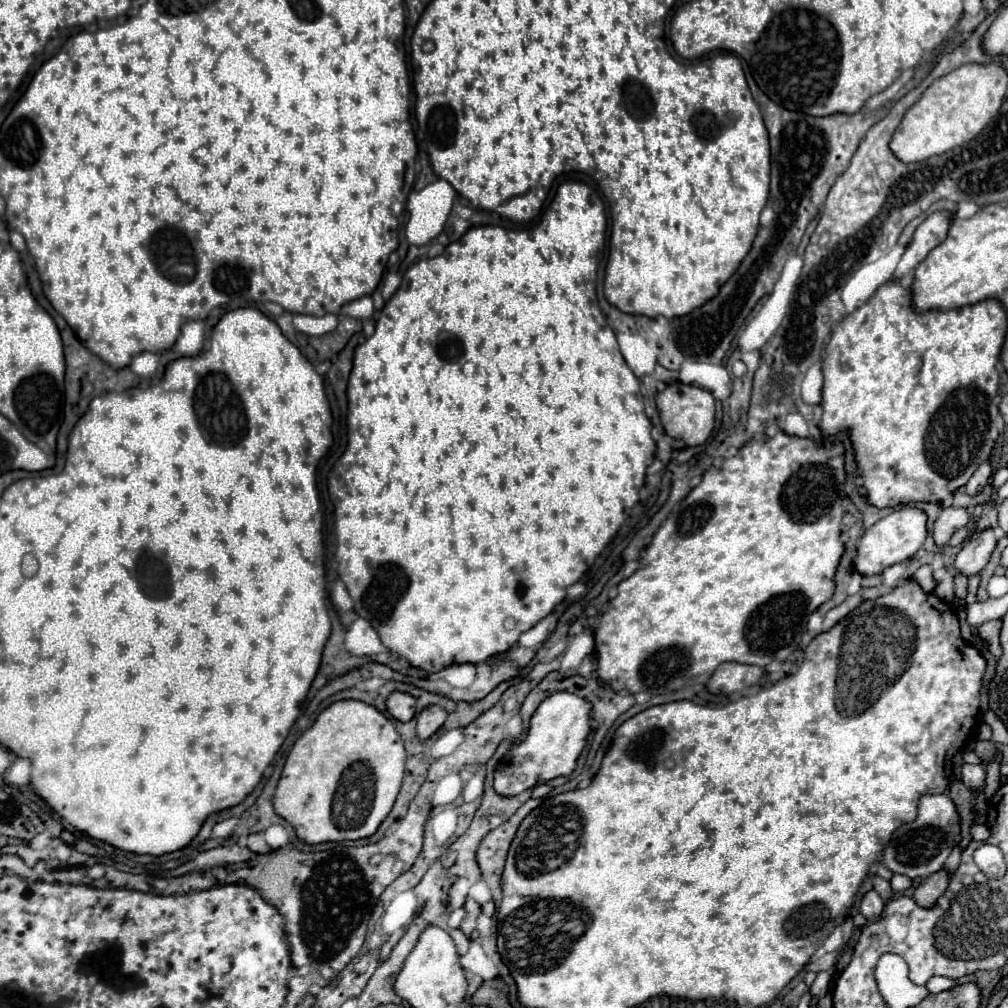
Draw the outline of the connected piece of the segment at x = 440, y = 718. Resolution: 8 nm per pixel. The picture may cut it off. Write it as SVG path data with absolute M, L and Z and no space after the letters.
M437 705L423 709L421 715L417 717L417 737L421 741L427 741L431 735L435 735L441 729L445 719L447 719L447 711Z

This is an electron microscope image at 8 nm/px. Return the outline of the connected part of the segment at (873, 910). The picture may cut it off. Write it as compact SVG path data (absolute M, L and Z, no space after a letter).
M869 891L861 901L861 913L867 917L867 921L877 921L883 915L883 909L885 903L875 891Z

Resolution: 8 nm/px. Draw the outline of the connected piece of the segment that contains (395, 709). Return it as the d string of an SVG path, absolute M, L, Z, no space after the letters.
M391 693L387 699L387 711L397 721L411 721L415 715L415 699L407 693Z

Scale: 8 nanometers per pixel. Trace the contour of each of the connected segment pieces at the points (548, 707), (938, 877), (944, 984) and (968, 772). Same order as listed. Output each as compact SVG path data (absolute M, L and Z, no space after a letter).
M559 691L549 695L533 713L527 737L519 745L513 745L505 759L497 765L495 791L505 797L517 795L525 789L533 789L537 783L545 783L561 775L571 775L591 733L591 711L593 705L575 693Z
M941 869L937 873L933 873L931 877L927 877L921 885L917 885L915 893L913 893L913 899L919 907L925 907L925 909L931 909L935 907L935 903L939 901L939 897L945 893L947 889L947 883L949 883L949 877L947 873Z
M933 977L931 981L927 981L927 989L929 989L929 993L941 993L941 991L947 991L947 989L951 989L955 985L955 981L953 979L947 979L947 977Z
M963 765L961 779L971 791L983 791L985 789L985 779L987 779L985 767L983 765Z

